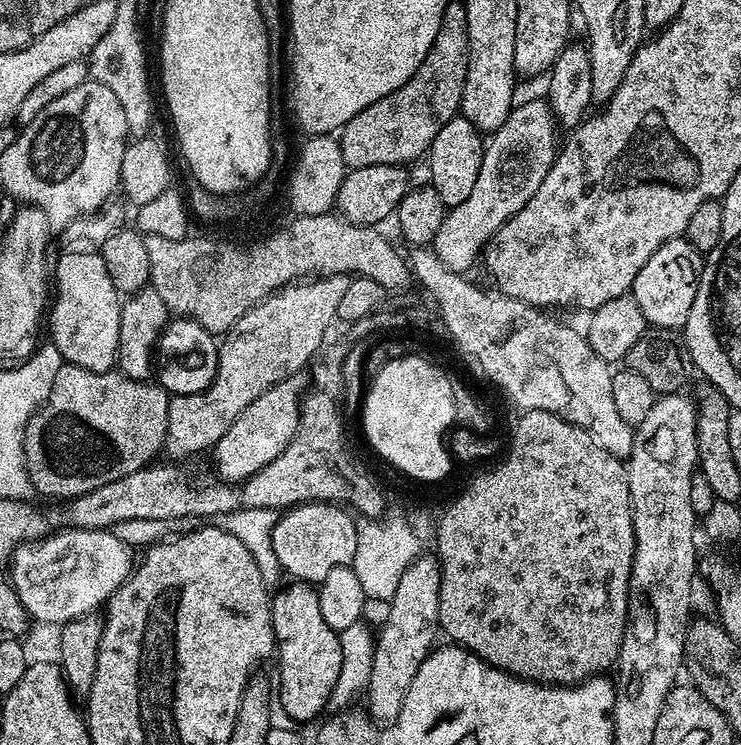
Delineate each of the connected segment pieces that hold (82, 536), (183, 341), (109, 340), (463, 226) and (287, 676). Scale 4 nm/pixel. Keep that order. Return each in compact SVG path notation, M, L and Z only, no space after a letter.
M63 527L59 530L53 531L51 534L44 537L42 540L31 540L29 544L19 544L16 551L12 554L10 567L12 567L12 576L10 575L10 583L21 599L22 606L26 608L31 619L35 623L56 623L68 624L72 620L77 620L79 616L85 616L88 612L96 612L101 606L107 605L108 599L111 598L122 582L126 582L128 577L132 574L134 567L134 556L132 560L133 549L128 544L119 538L114 538L114 534L110 531L99 528L98 530L86 530L85 528L70 528Z
M172 318L165 326L160 341L156 343L154 376L160 387L172 396L198 394L214 382L217 362L218 344L213 333L193 320Z
M99 252L63 254L54 264L54 299L50 304L52 336L50 343L60 352L61 361L95 372L117 367L118 318L121 293L110 282L110 270Z
M547 99L517 103L512 113L502 122L497 132L491 133L484 146L482 166L478 170L478 182L470 189L466 202L447 209L442 226L434 241L437 258L452 272L467 273L472 263L477 263L492 236L509 218L518 214L534 190L542 186L542 178L556 160L558 151L558 125Z
M293 581L271 597L271 622L277 642L276 659L280 662L278 704L287 709L296 722L312 720L325 709L334 688L342 661L338 633L323 621L317 589L303 581Z

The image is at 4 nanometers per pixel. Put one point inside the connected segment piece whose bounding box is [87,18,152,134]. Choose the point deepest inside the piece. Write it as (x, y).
(118, 61)

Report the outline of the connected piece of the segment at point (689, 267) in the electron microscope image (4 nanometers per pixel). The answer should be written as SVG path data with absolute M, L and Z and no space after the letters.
M686 238L668 240L654 254L650 254L650 262L638 270L638 278L634 278L631 295L638 302L645 321L654 328L667 328L669 330L683 329L686 318L690 318L690 306L694 306L694 294L698 294L700 275L704 269L705 257Z

